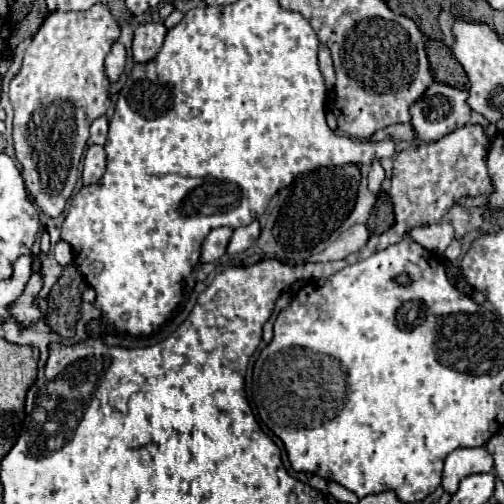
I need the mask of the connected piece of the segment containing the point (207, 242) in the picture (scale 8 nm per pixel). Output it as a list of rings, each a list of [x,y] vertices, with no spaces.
[[[218,227],[210,231],[200,247],[200,263],[214,263],[218,257],[222,257],[230,237],[232,237],[230,227]]]

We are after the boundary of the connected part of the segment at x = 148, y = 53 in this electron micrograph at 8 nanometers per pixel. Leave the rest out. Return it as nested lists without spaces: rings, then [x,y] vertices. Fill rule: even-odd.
[[[144,23],[138,25],[134,29],[134,45],[132,45],[132,53],[134,53],[134,61],[136,63],[148,63],[150,59],[154,59],[164,43],[168,29],[164,23]]]

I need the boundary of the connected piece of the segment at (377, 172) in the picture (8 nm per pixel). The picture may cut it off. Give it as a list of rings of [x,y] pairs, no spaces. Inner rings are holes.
[[[372,161],[370,165],[370,171],[368,171],[368,189],[378,195],[380,193],[380,187],[382,187],[382,181],[384,181],[384,169],[378,161]]]

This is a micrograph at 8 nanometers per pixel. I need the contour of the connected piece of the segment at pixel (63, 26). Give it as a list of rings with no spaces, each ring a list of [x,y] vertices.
[[[96,3],[88,11],[52,11],[32,37],[22,69],[10,83],[16,159],[22,165],[28,193],[48,217],[64,211],[78,179],[78,163],[88,141],[88,127],[110,105],[104,57],[118,37],[120,25],[104,3]]]

